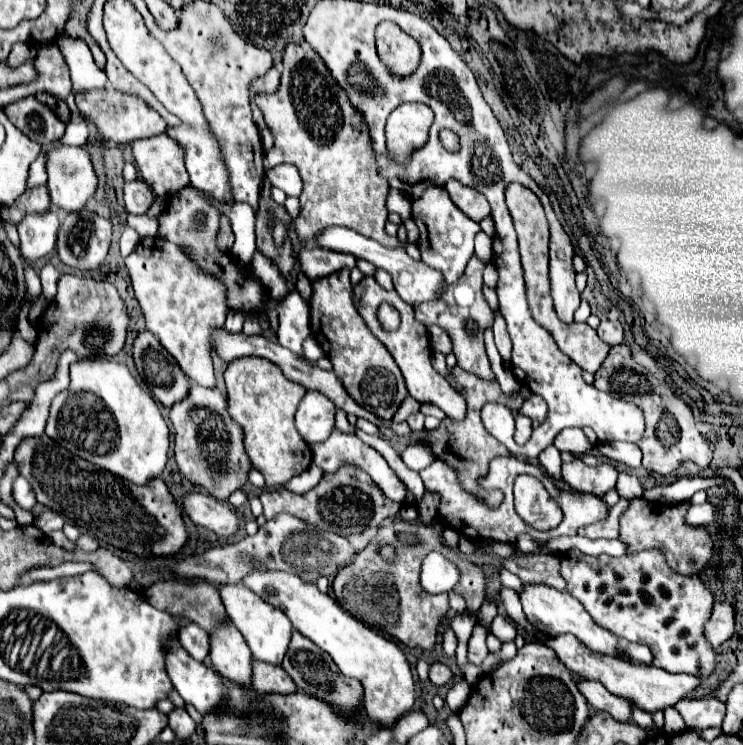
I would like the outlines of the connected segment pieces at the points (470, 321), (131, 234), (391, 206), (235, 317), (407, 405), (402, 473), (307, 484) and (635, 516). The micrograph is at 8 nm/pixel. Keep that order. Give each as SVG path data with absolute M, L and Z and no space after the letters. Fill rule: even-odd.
M474 254L470 258L470 266L466 266L466 272L464 276L458 280L458 282L466 282L472 290L474 290L474 302L470 306L458 306L456 298L454 298L454 284L450 284L446 288L446 294L436 302L436 304L416 304L414 306L414 312L416 312L416 320L420 320L424 326L442 326L450 338L452 338L452 344L454 344L454 356L458 358L458 366L470 374L476 374L478 378L482 380L488 380L492 382L496 376L490 368L490 360L486 356L486 350L484 350L484 328L486 326L492 326L494 322L494 316L492 316L492 310L490 306L486 304L484 296L482 296L482 270L484 270L484 262Z
M126 228L126 230L122 232L122 238L120 238L120 252L122 252L122 256L126 258L128 254L132 254L138 242L140 242L138 232L136 232L134 228Z
M390 188L388 200L386 200L386 208L390 212L398 212L402 216L402 220L406 220L406 218L410 218L410 202L412 200L408 198L408 194L400 194L400 190Z
M232 310L232 312L228 314L224 326L226 326L228 330L242 330L244 318L246 318L246 314L242 314L242 312L238 312L238 310Z
M410 396L404 400L404 404L398 408L398 412L394 414L394 422L404 422L410 414L416 414L420 410L420 404L416 404L416 400L412 400Z
M354 426L354 432L356 432L356 436L362 440L362 442L366 442L368 446L372 446L372 448L376 448L382 456L384 456L384 460L388 462L388 466L396 472L396 476L406 484L406 488L410 490L410 496L414 498L414 500L420 500L422 498L422 494L424 494L424 484L422 484L422 478L418 476L418 472L414 472L414 470L410 470L404 462L402 462L402 458L398 456L398 452L382 438L380 440L380 436L370 436L370 434L366 434L366 432L360 432L360 428L356 428Z
M312 464L306 472L294 476L292 480L288 480L288 482L284 484L284 488L290 490L290 492L308 492L314 484L318 484L318 480L322 478L322 474L324 474L324 472L318 470L318 468Z
M634 498L630 502L630 508L620 516L620 536L618 540L628 546L628 554L638 554L642 550L652 550L660 548L660 552L666 556L666 562L672 570L684 576L700 576L706 568L708 562L712 560L716 546L710 536L710 532L704 526L692 526L686 524L686 512L690 508L690 502L678 502L674 506L664 506L664 504L652 504L646 502L644 498ZM662 538L662 542L660 542ZM694 552L694 564L688 562L688 556Z

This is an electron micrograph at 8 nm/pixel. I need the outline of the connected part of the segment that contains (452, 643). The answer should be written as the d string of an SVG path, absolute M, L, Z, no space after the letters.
M448 628L448 630L444 632L444 640L442 640L443 650L448 656L452 657L455 656L457 646L458 636L454 634L452 628Z

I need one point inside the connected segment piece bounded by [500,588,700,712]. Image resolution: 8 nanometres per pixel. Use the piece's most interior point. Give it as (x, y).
(651, 688)

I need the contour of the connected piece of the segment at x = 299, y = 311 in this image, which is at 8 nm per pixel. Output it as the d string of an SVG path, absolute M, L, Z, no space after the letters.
M294 288L288 296L278 304L280 328L278 328L278 344L304 358L304 340L310 336L310 308L308 302Z

